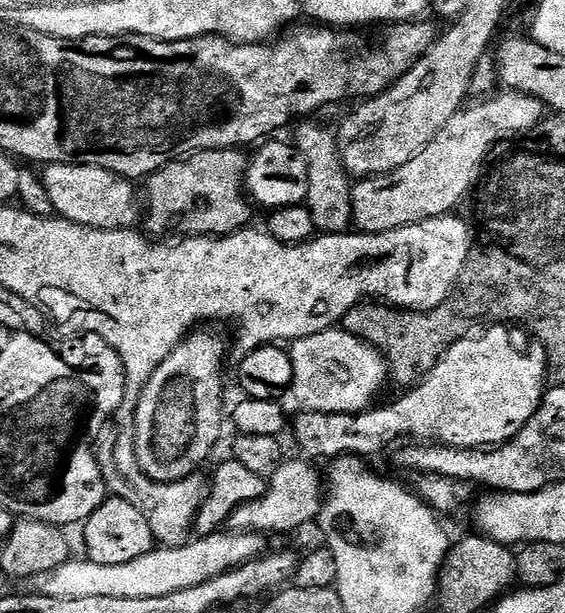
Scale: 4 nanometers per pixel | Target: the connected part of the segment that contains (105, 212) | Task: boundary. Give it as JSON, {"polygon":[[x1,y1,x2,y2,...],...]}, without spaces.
{"polygon":[[54,163,43,166,42,176,55,216,66,221,95,229,127,229,137,224,135,221,139,213,141,216,142,205,138,200,138,189,132,186,135,184,129,178,120,177,114,171,89,165]]}

